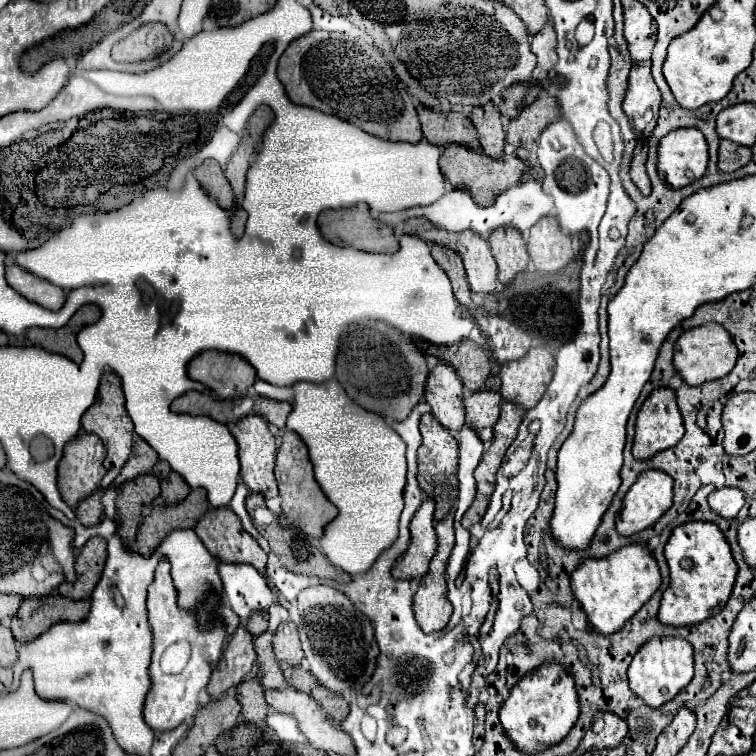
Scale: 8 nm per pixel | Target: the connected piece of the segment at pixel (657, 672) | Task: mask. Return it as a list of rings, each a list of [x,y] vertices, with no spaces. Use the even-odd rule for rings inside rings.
[[[662,636],[648,640],[636,654],[628,668],[630,688],[640,696],[648,706],[660,708],[664,702],[674,698],[694,676],[694,648],[684,638]]]

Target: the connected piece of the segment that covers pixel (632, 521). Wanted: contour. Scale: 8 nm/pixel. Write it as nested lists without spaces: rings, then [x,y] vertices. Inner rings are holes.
[[[662,470],[640,472],[634,486],[626,492],[620,514],[616,516],[616,530],[622,536],[640,532],[672,506],[672,478]]]

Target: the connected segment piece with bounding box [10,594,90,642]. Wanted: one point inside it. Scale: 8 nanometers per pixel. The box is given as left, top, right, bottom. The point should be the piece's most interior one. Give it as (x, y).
(35, 615)

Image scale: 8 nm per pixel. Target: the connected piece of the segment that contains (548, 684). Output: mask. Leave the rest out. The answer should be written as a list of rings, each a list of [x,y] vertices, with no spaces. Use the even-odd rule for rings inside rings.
[[[546,662],[534,672],[522,676],[500,706],[500,722],[520,752],[538,752],[558,744],[576,724],[578,714],[580,704],[574,678],[558,662]]]

